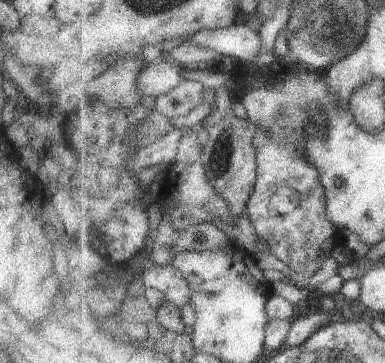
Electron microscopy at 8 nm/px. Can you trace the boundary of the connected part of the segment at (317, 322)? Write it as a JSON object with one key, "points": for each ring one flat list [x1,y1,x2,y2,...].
{"points":[[322,310,306,317,297,316,292,329,289,331,286,344,289,347,300,347,305,344,316,332,325,328,329,323,339,319,339,313]]}

